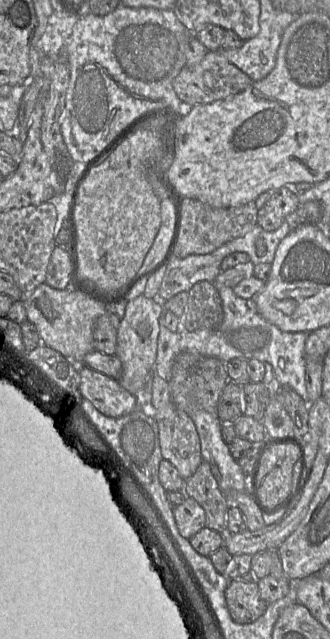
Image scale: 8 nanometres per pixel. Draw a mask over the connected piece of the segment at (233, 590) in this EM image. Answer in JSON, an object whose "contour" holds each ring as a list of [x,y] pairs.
{"contour":[[[229,579],[225,595],[230,614],[238,623],[256,621],[269,604],[261,597],[258,582]]]}

